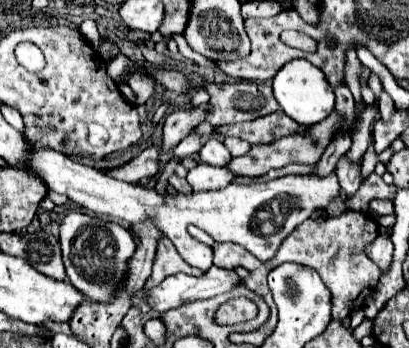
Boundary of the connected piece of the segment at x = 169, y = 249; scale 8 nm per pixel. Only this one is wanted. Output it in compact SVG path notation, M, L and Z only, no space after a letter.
M162 237L158 241L158 255L154 257L154 269L152 269L152 275L146 283L146 287L154 287L158 283L164 281L166 275L174 275L174 273L186 273L186 275L202 275L200 269L188 265L176 251L176 247L172 245L170 239Z

